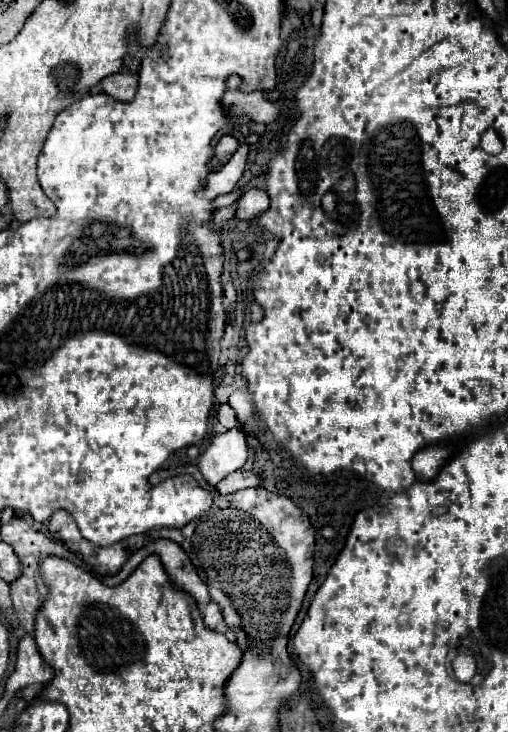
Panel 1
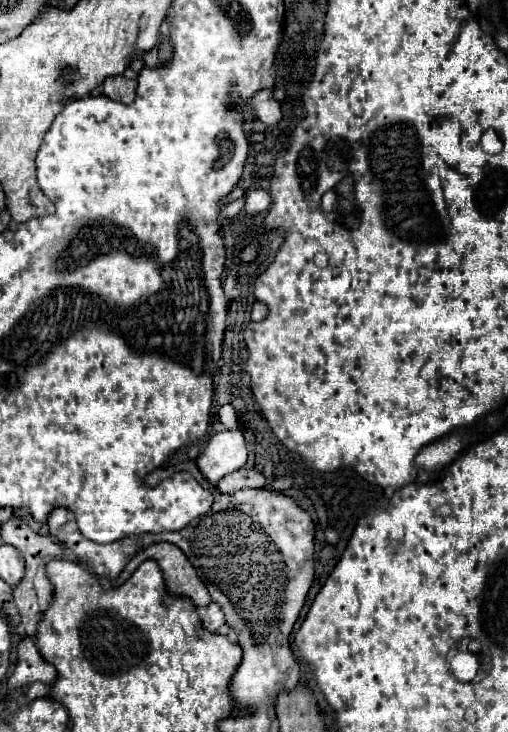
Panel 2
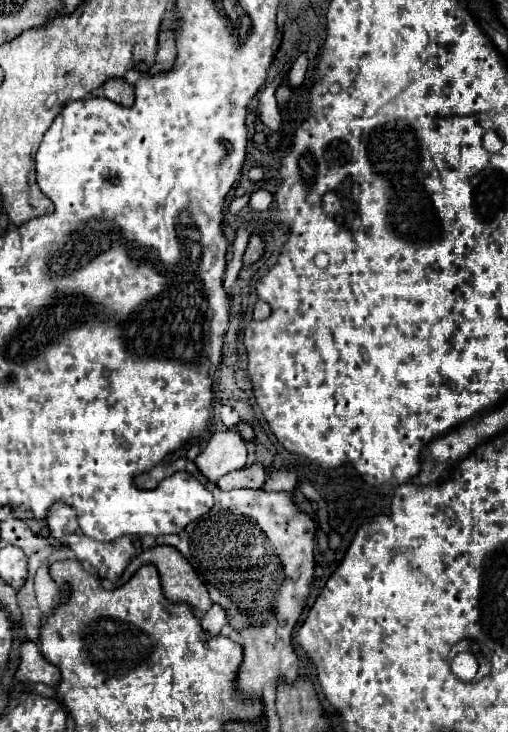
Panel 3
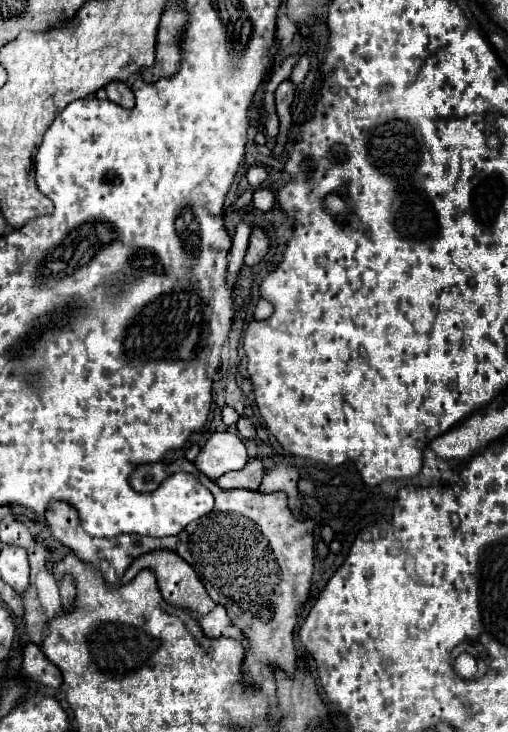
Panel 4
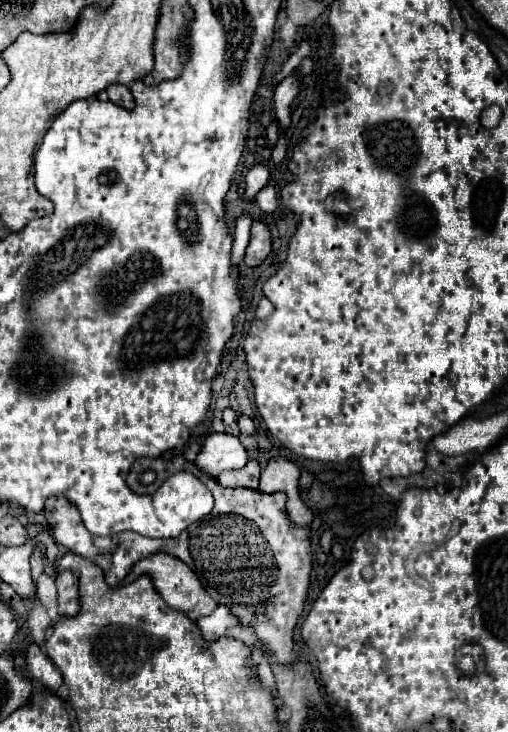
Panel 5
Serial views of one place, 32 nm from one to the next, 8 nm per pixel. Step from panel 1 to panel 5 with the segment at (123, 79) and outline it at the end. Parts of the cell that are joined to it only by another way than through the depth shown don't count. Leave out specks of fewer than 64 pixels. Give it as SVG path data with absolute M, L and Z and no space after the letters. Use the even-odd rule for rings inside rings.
M120 84L110 86L110 88L106 90L106 94L108 94L108 98L110 98L114 104L118 104L118 106L122 106L122 108L126 108L126 110L132 110L132 108L134 108L134 96L132 96L132 92L130 92L128 86L120 86Z

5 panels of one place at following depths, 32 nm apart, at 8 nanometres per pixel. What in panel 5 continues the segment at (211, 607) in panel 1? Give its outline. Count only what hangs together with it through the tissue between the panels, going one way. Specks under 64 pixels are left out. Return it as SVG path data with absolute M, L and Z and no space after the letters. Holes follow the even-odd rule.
M218 606L212 614L198 618L196 624L206 640L216 640L216 638L222 638L228 628L236 626L236 618L228 612L226 606Z

